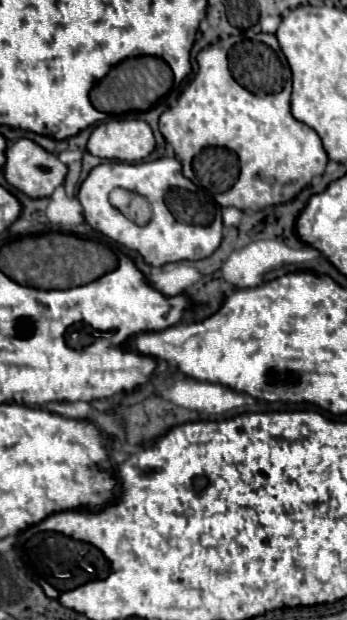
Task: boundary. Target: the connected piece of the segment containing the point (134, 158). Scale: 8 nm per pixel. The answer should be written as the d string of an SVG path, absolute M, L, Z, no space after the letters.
M108 120L98 124L88 140L88 152L106 160L124 160L124 162L138 162L146 158L154 150L154 134L144 120Z

